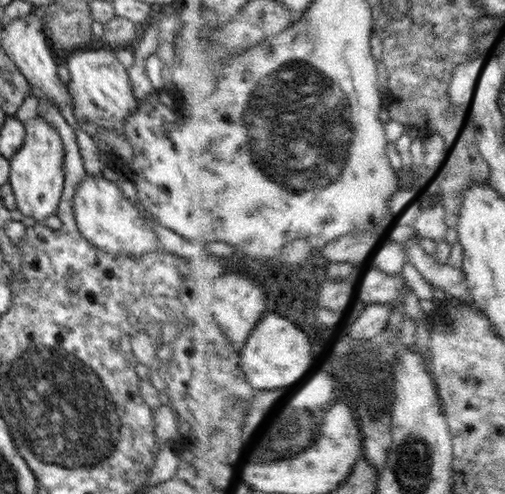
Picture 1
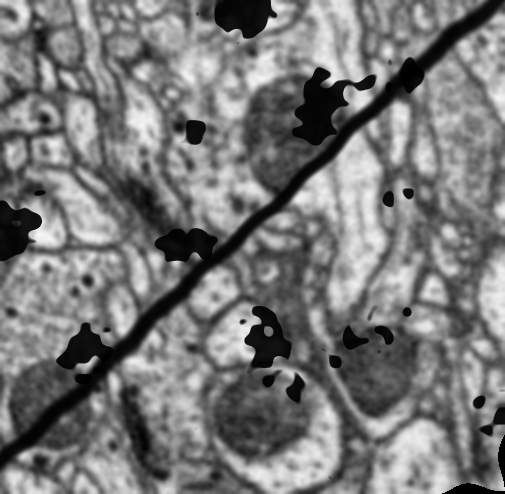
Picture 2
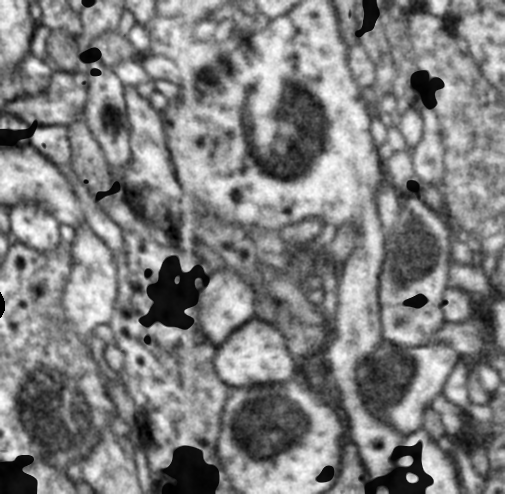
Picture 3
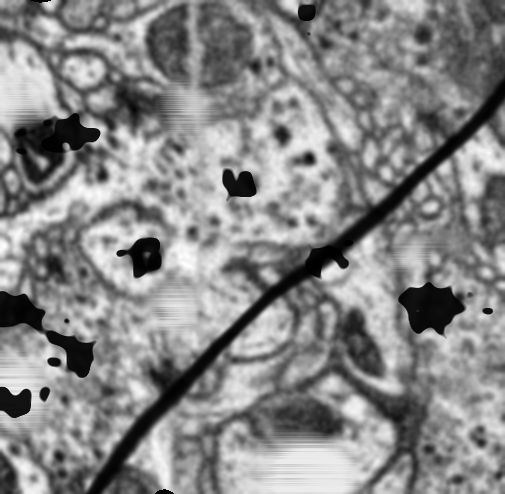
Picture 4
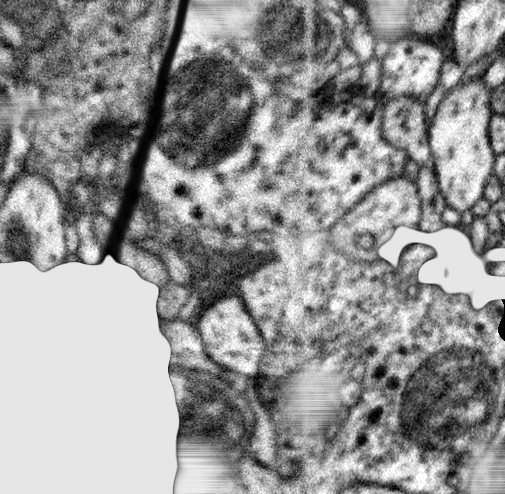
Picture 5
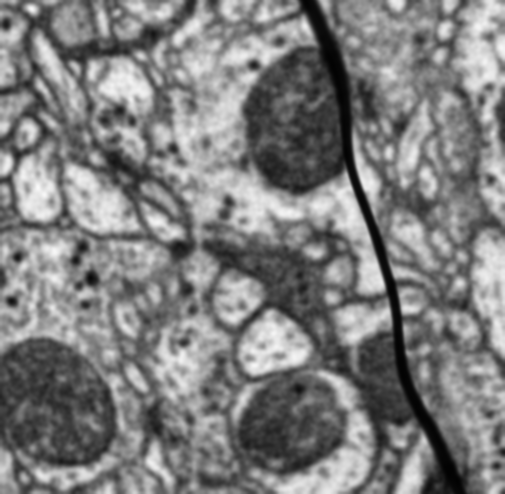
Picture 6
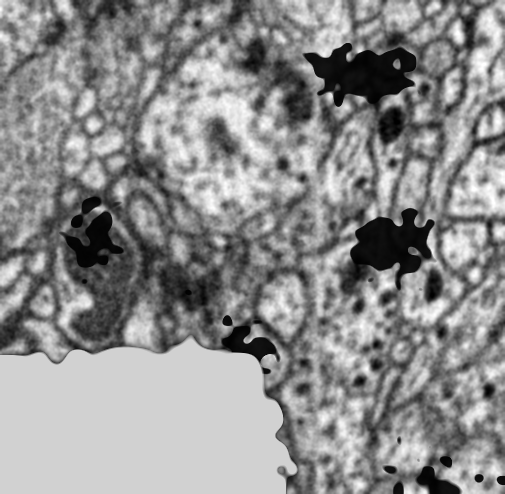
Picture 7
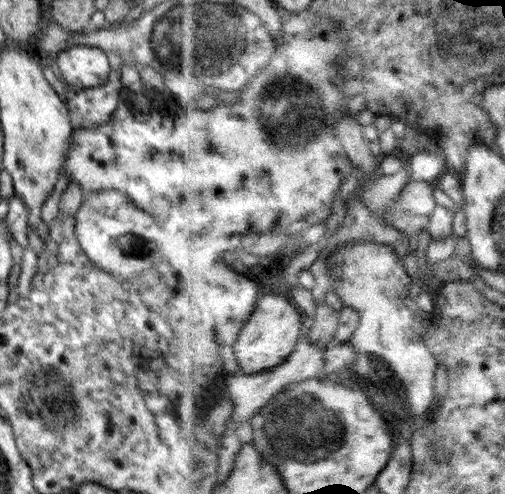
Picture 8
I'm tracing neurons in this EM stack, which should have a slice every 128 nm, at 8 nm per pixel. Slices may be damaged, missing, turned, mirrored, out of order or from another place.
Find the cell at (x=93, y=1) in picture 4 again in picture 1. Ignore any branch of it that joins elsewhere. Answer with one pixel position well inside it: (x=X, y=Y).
(x=69, y=19)

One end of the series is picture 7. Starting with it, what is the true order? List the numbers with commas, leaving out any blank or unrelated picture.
7, 3, 2, 6, 1, 5, 8, 4

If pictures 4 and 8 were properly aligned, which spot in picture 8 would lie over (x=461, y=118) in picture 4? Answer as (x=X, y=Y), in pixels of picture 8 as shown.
(x=448, y=105)

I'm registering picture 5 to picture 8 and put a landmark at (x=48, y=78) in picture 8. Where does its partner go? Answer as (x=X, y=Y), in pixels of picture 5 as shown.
(x=448, y=75)

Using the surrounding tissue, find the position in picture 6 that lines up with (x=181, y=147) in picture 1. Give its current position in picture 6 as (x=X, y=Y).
(x=185, y=139)

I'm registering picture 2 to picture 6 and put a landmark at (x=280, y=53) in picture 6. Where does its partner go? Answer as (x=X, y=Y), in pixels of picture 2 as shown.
(x=270, y=70)

